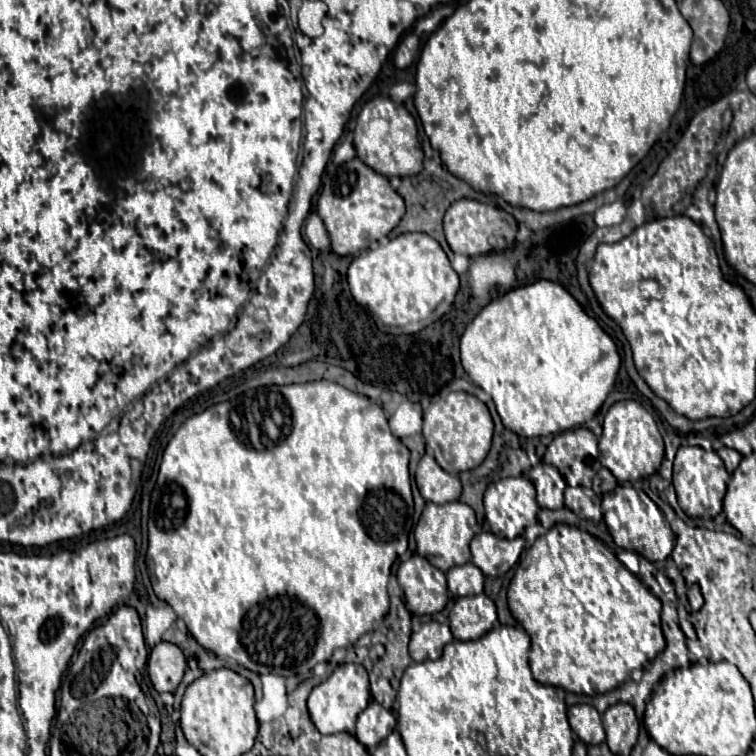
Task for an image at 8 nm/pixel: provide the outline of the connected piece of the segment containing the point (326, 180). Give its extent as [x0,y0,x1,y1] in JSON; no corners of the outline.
[316,159,404,255]

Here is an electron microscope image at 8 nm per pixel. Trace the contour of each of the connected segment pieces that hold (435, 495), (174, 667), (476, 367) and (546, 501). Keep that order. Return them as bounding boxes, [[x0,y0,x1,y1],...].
[[414,451,462,505],[148,643,186,693],[460,279,620,437],[528,463,566,509]]

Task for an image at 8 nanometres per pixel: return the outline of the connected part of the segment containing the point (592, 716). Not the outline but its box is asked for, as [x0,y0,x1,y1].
[568,705,606,745]

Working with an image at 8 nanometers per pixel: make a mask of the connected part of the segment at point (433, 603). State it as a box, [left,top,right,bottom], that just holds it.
[396,555,448,615]

